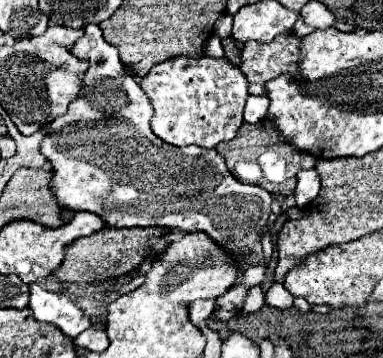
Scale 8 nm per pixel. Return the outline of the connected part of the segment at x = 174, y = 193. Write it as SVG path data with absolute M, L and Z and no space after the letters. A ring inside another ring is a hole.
M88 25L84 29L84 35L82 39L76 43L76 47L72 49L76 51L76 55L80 55L80 59L90 59L92 63L92 69L88 69L88 75L84 77L84 95L76 101L70 103L66 115L54 119L48 127L44 127L42 131L46 133L46 139L42 143L42 155L52 163L52 173L54 173L54 195L58 197L60 205L72 209L72 211L92 211L96 215L100 215L108 227L166 227L166 229L180 229L184 233L188 231L196 231L196 229L202 229L206 231L212 241L220 243L222 247L226 247L228 251L236 253L240 263L242 263L242 271L252 267L252 265L258 265L262 261L262 245L260 245L260 231L262 227L266 225L266 219L270 215L270 203L272 203L272 195L258 187L258 185L246 185L246 183L240 183L226 167L226 161L224 157L220 157L214 149L202 149L202 147L174 147L174 145L168 145L164 143L160 137L156 137L150 129L150 119L152 119L152 105L148 101L148 95L144 95L142 87L124 71L124 65L120 63L120 57L118 57L118 51L104 41L102 37L102 29L98 25Z

